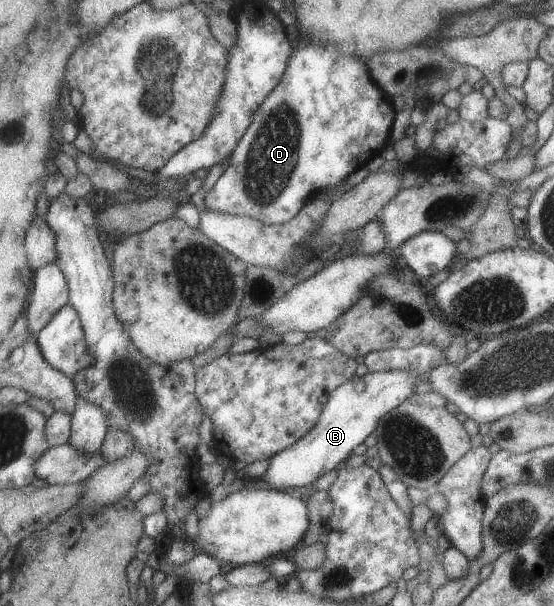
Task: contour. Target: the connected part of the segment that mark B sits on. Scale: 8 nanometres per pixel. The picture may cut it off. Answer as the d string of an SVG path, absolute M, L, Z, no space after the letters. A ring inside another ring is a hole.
M396 369L367 372L363 377L355 376L350 381L344 381L330 393L312 429L308 429L306 435L284 451L270 457L268 468L258 481L264 481L272 490L280 492L288 488L309 487L325 472L338 469L349 459L352 450L373 434L378 421L388 411L392 411L402 401L407 400L408 395L415 393L414 385L422 379L425 376L421 378L414 371ZM360 385L362 389L358 391Z

